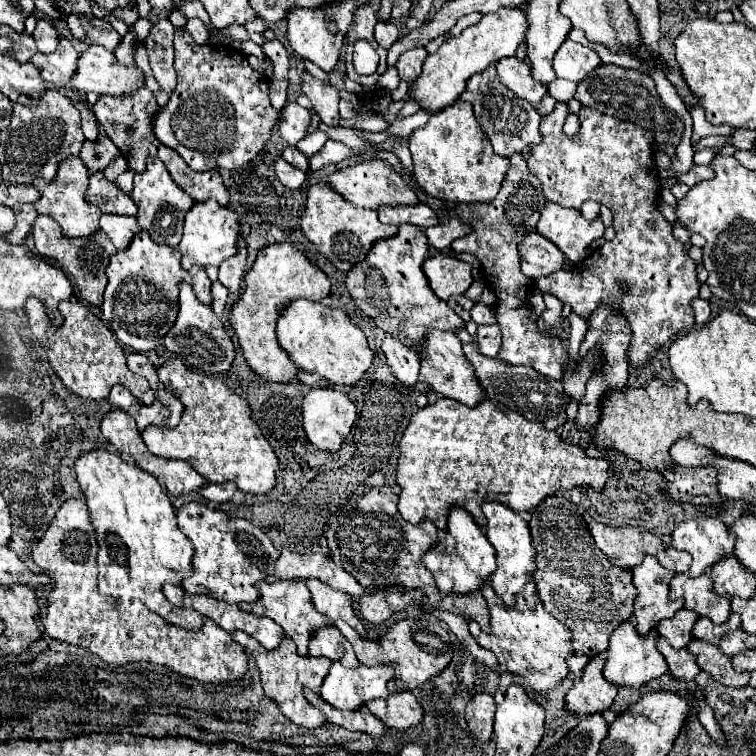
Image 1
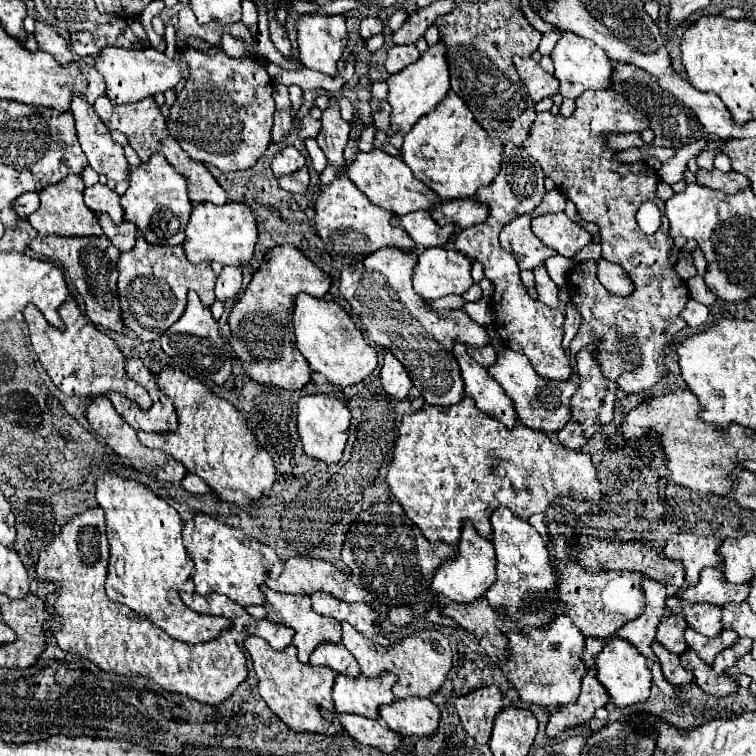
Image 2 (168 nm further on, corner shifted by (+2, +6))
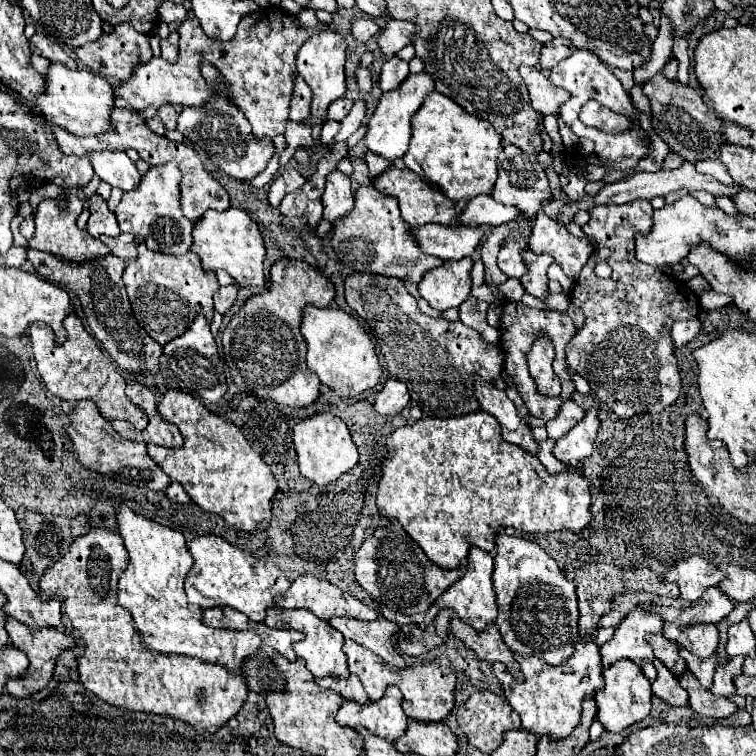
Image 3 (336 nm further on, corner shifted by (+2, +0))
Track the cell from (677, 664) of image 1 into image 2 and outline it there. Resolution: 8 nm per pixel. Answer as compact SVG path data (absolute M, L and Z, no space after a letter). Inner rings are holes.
M652 642L652 650L654 650L656 658L658 658L660 664L662 664L664 678L666 678L670 684L680 686L680 684L692 682L692 672L690 672L690 670L684 670L684 668L680 666L680 656L668 654L668 650L664 650L664 646L660 646L658 642Z

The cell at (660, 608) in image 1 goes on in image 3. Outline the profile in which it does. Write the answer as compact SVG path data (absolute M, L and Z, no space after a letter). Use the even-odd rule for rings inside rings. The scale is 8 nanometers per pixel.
M644 608L632 610L622 624L616 628L614 636L600 646L600 656L602 656L602 666L608 668L610 664L626 658L634 660L644 676L654 682L656 680L656 668L652 664L654 652L646 642L648 634L660 632L662 630L662 618L650 614Z

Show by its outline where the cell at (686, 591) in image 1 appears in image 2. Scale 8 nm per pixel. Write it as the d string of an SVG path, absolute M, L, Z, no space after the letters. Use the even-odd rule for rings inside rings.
M676 594L666 600L666 606L672 612L682 612L686 616L688 626L694 628L696 632L708 636L708 638L718 636L718 632L722 630L722 626L720 626L720 616L722 616L720 606L708 606L706 602L690 604L690 602L684 602L682 598L676 598Z

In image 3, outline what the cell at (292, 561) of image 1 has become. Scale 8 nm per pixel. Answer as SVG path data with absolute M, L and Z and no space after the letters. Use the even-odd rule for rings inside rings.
M310 574L298 578L292 582L288 592L282 594L282 598L276 600L276 606L284 610L296 610L304 608L314 612L322 620L330 620L332 616L346 616L356 620L376 620L378 612L360 602L358 598L344 594L340 588L326 580L318 580Z

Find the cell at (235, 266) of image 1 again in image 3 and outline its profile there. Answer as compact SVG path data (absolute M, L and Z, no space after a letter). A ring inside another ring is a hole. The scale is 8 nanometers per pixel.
M220 286L220 290L214 294L214 308L220 312L220 314L226 314L226 310L234 304L236 300L236 292L238 288L236 286Z

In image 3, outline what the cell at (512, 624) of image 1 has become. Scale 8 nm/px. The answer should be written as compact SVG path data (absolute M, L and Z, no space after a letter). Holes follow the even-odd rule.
M578 642L576 652L560 666L548 666L540 662L540 670L526 670L526 682L516 682L504 664L494 664L494 674L504 688L508 704L520 714L522 728L536 734L548 736L550 740L560 740L572 734L582 716L582 700L588 694L594 694L602 686L602 662L596 644Z

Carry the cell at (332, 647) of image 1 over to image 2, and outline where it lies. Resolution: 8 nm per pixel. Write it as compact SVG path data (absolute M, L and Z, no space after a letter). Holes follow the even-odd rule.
M324 642L320 646L316 646L316 650L312 652L310 658L312 666L330 666L334 672L338 674L346 674L346 676L358 676L360 674L360 666L356 666L356 660L352 658L352 654L340 644L336 646L334 642Z

